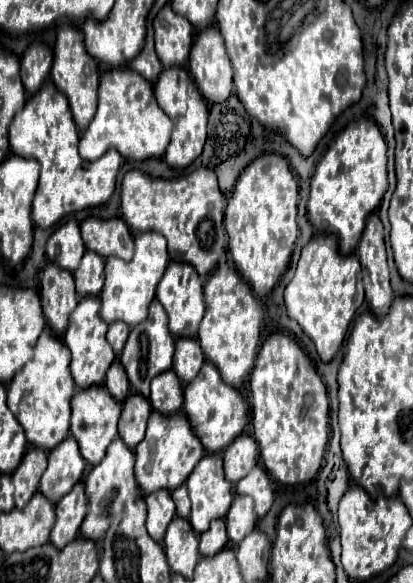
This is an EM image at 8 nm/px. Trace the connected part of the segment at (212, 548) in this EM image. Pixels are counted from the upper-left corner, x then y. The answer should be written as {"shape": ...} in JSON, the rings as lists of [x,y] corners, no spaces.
{"shape":[[[214,520],[212,526],[200,534],[200,556],[214,556],[218,554],[224,546],[228,544],[228,536],[226,536],[226,524],[224,520]]]}

